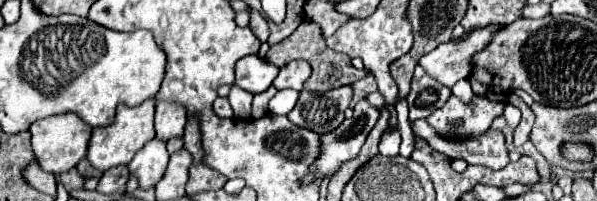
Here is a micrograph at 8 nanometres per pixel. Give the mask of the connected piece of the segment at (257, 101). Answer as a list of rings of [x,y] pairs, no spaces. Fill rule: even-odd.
[[[269,87],[267,91],[263,91],[263,93],[259,93],[259,95],[253,97],[253,111],[251,111],[251,117],[253,119],[259,119],[259,117],[267,115],[267,103],[269,103],[269,99],[275,93],[277,93],[277,89],[275,87]]]

